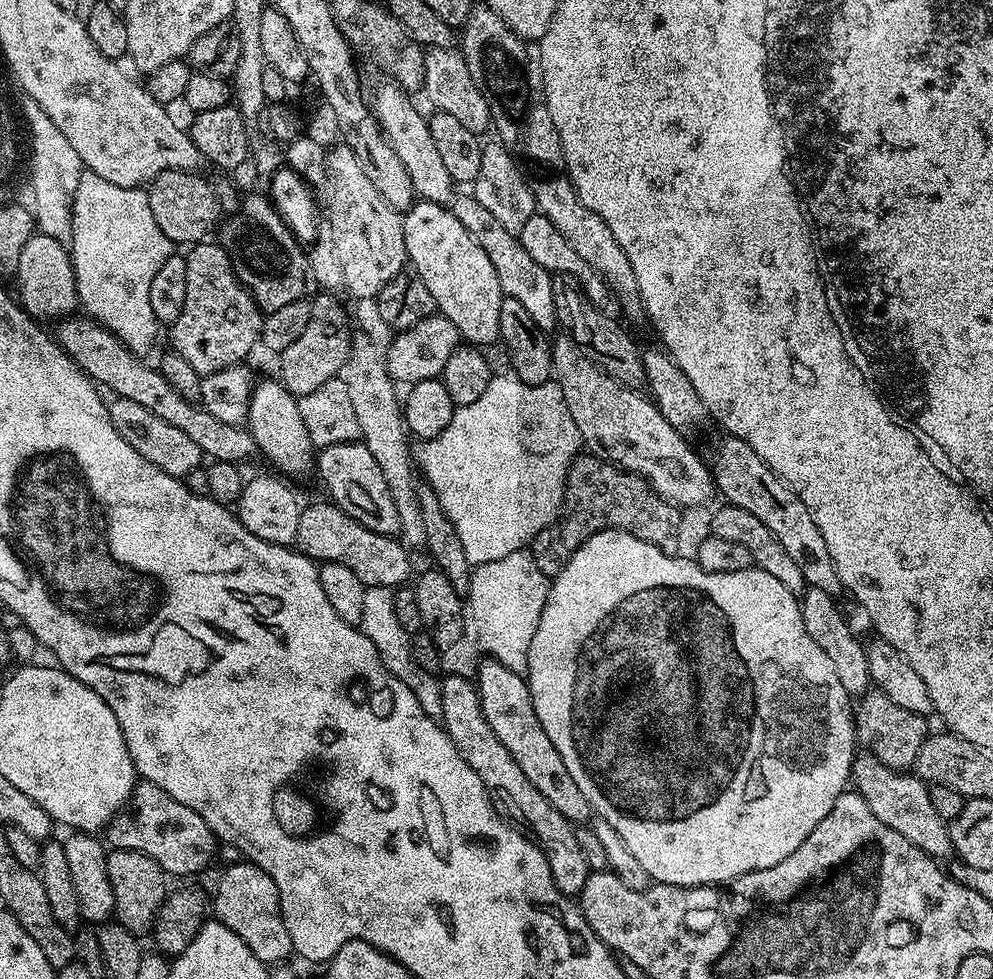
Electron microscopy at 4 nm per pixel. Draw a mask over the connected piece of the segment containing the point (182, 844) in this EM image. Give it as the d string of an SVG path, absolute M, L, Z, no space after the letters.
M141 779L132 790L131 808L132 813L125 824L116 818L107 825L107 843L112 848L129 848L154 858L154 862L158 862L158 866L169 877L192 878L195 872L202 871L215 858L218 841L210 826L202 822L202 818L198 818L190 806L182 806L182 802L170 798L162 786L154 786L154 782Z

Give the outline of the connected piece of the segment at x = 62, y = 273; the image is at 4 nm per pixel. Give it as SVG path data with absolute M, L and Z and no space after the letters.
M33 234L30 242L22 246L22 255L18 257L14 275L16 275L16 288L20 291L18 303L29 316L37 321L56 322L77 311L76 275L72 265L72 254L63 243L52 237Z

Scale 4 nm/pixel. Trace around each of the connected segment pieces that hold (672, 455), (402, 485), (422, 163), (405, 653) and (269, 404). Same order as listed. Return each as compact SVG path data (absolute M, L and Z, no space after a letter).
M563 335L551 341L552 375L554 383L562 390L562 398L566 398L570 418L574 418L574 426L578 426L583 447L601 460L609 460L635 476L644 477L663 500L670 501L677 508L687 510L702 507L711 498L712 492L714 496L714 481L709 465L696 457L695 450L683 440L684 436L662 416L647 395L618 383L573 342L571 335Z
M352 332L350 354L346 358L346 366L342 373L346 386L350 386L350 403L354 405L360 440L368 447L370 454L382 469L386 478L386 486L390 486L390 498L394 498L394 506L400 519L400 535L405 548L418 550L424 548L426 542L426 526L422 526L422 510L418 502L418 472L414 467L410 436L406 431L402 400L396 391L392 375L388 372L388 361L383 347L380 348L364 332Z
M384 82L376 92L376 97L371 97L370 108L380 125L388 145L398 154L402 166L406 166L406 174L410 174L410 182L416 190L417 197L429 200L435 204L447 205L454 196L454 181L450 174L446 174L446 165L434 146L434 138L430 138L428 121L425 113L420 113L412 105L412 100L407 91L395 82Z
M382 586L364 588L360 597L362 618L358 627L361 632L366 634L366 638L370 638L370 642L374 642L374 650L378 650L386 670L390 670L390 674L394 674L394 678L398 678L398 682L406 682L406 686L410 686L414 698L418 698L418 706L422 706L422 710L431 720L439 721L442 714L440 680L433 673L422 670L422 666L418 666L412 653L412 636L406 630L402 630L398 617L394 614L392 594L393 589Z
M279 379L255 381L249 399L246 427L256 443L259 455L264 455L277 468L275 471L281 477L304 476L308 471L313 471L314 449L310 442L310 434L306 434L302 414L298 414L298 399Z

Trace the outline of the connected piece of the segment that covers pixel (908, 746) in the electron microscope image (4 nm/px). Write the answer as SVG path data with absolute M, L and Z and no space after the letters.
M869 690L859 697L854 708L854 723L857 741L883 764L897 770L908 770L915 765L918 750L922 750L922 742L930 735L929 721L925 717L898 706L879 690Z

